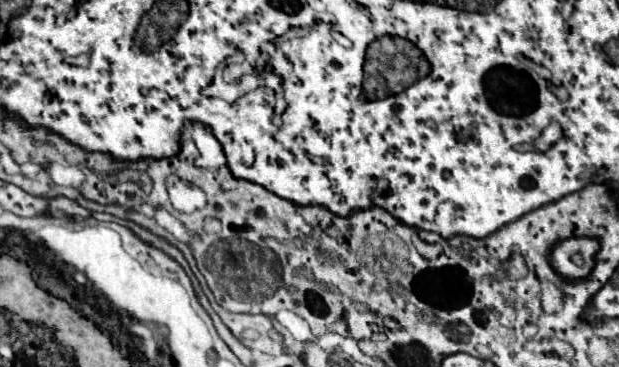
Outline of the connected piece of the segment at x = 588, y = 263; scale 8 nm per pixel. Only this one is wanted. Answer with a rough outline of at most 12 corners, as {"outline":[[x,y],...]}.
{"outline":[[572,238],[552,250],[554,268],[568,280],[588,276],[598,242]]}

